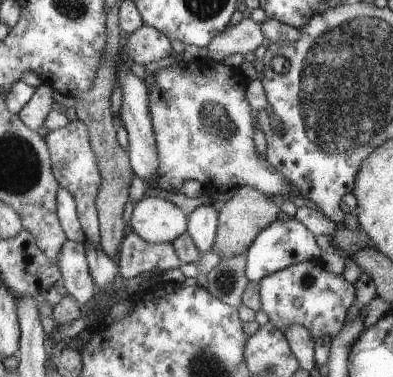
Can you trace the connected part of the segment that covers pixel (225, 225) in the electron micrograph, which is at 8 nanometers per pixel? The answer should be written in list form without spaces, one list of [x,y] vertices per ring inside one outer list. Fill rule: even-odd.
[[[251,186],[240,187],[235,196],[221,208],[217,220],[217,235],[212,251],[220,257],[233,257],[245,254],[260,232],[270,226],[278,218],[280,208],[272,197]]]

